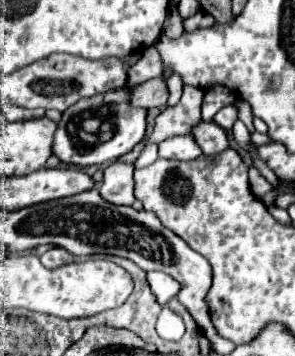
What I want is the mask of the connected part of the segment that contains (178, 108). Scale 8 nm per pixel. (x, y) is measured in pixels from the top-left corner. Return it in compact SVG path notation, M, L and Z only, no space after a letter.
M184 86L184 94L180 98L180 102L176 106L168 106L164 108L158 118L156 118L156 126L154 132L138 142L128 154L124 154L120 158L120 162L128 162L134 164L138 160L138 156L142 154L144 146L148 144L158 144L160 140L166 140L168 136L176 136L176 134L190 134L190 128L194 124L200 122L200 104L202 104L202 96L204 92L194 88L194 86Z

